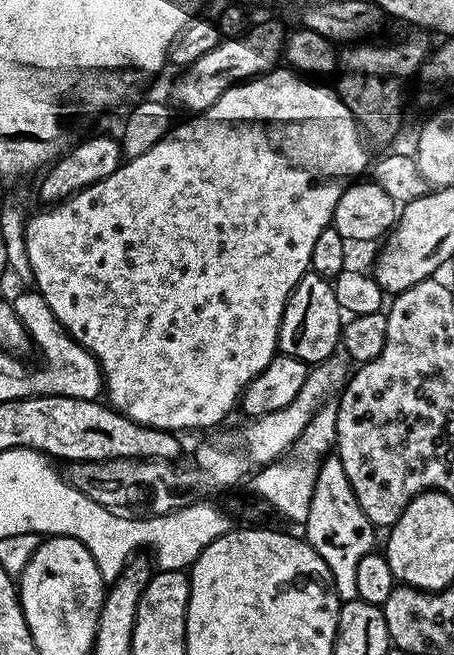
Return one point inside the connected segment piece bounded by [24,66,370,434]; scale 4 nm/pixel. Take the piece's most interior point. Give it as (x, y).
(173, 273)

